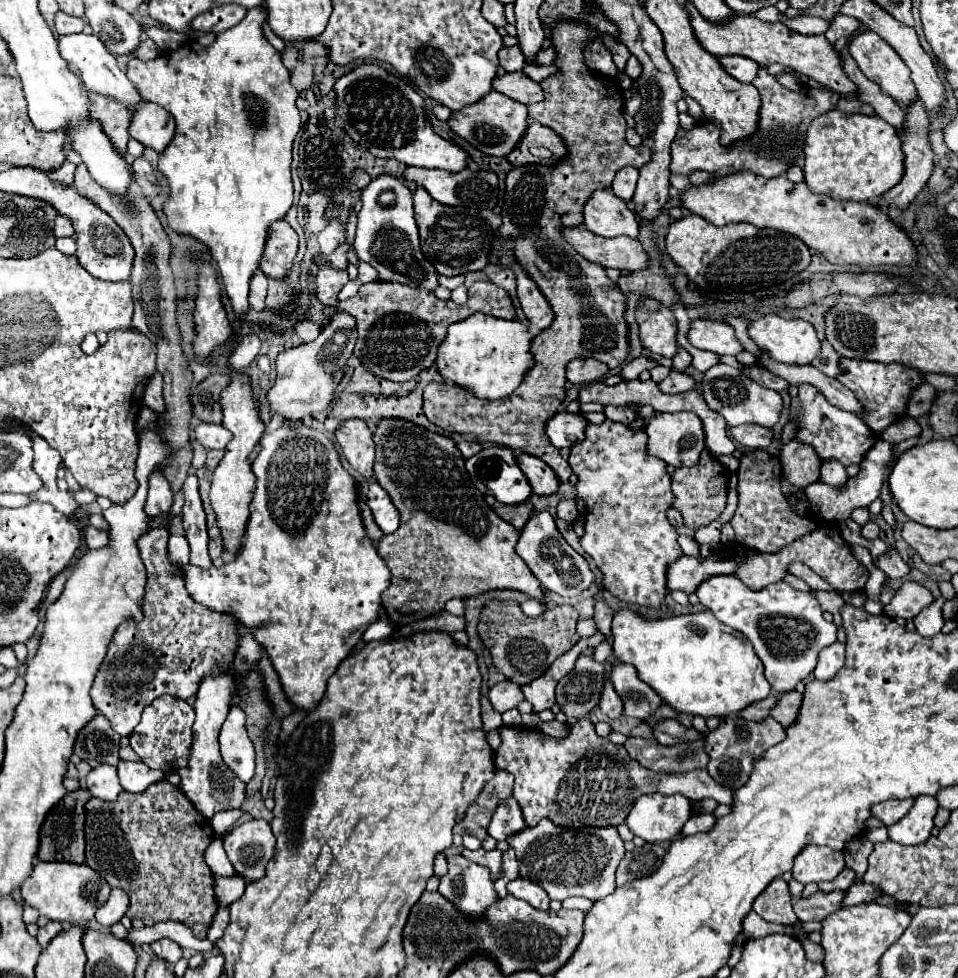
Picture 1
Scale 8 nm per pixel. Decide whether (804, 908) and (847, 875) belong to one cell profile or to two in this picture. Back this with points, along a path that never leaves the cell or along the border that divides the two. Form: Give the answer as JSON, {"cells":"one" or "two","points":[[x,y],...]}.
{"cells":"two","points":[[820,890],[824,891],[825,893],[830,893],[833,891],[842,891],[844,894]]}

